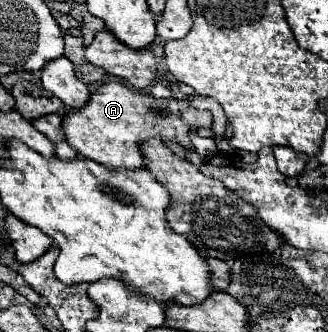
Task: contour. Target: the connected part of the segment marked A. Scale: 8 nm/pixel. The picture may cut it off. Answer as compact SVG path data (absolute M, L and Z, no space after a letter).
M122 82L100 84L90 100L82 108L66 108L62 114L62 132L66 142L84 158L92 158L110 168L142 168L140 142L148 138L174 138L184 148L190 148L190 130L210 128L212 114L208 110L196 110L188 100L158 100L140 90L132 90Z

